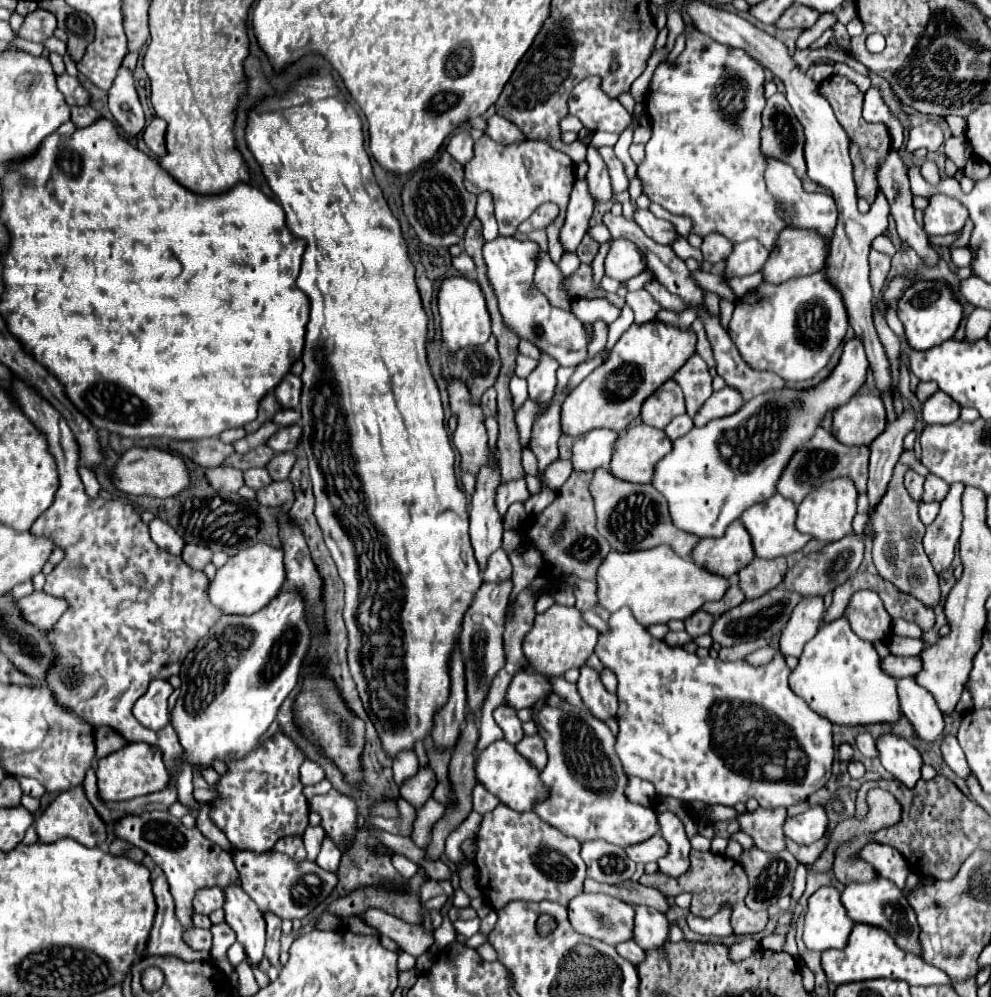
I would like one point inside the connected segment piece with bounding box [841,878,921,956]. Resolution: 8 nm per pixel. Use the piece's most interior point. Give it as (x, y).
(880, 903)

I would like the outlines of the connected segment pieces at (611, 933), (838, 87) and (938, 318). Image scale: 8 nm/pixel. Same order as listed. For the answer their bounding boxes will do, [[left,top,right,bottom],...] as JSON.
[[567,892,635,946],[819,76,891,204],[897,280,963,350]]

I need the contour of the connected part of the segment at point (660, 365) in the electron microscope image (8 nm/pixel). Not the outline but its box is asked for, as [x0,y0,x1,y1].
[561,320,695,436]

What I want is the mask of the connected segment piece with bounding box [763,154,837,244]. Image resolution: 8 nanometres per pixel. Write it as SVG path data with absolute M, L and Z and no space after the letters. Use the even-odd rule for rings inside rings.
M763 154L763 158L767 160L767 172L765 172L765 180L767 180L767 190L771 192L771 196L777 200L779 206L779 216L783 216L785 224L789 228L813 228L815 232L819 232L819 236L823 236L823 240L827 240L827 244L833 238L833 230L837 224L837 206L835 200L829 194L821 194L821 192L807 192L801 186L801 180L797 178L795 170L789 164L783 164L781 160L769 158Z

